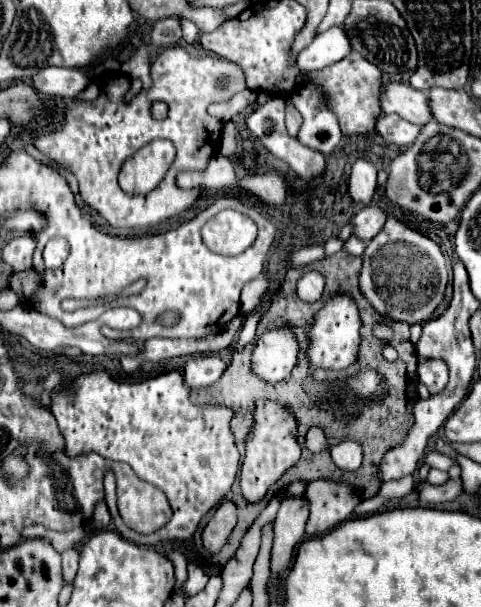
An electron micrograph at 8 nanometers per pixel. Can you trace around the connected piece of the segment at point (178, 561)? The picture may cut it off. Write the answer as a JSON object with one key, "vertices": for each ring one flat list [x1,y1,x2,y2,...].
{"vertices":[[170,553,168,557,176,565,176,589,182,589,182,585,186,581,186,565,188,565,188,561,186,561,186,557,182,553]]}

